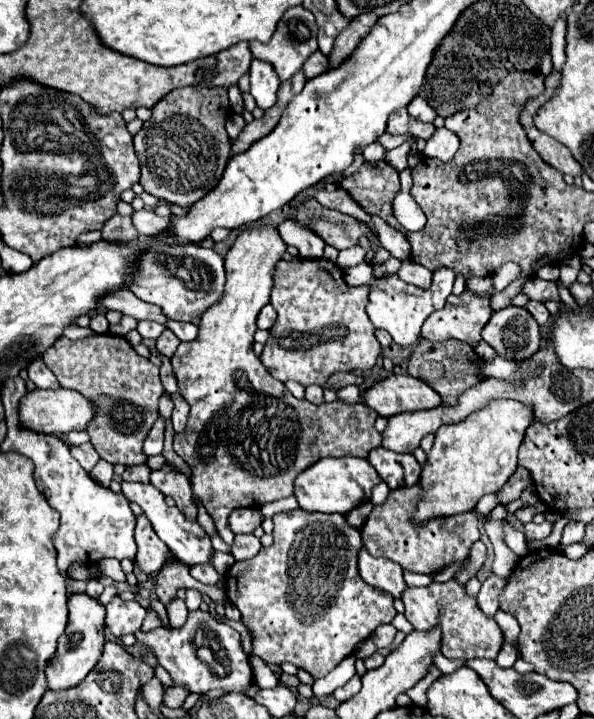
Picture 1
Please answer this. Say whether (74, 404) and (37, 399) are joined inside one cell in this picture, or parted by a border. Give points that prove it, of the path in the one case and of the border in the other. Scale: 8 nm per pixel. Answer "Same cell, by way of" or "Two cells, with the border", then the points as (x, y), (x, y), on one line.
Same cell, by way of (57, 406)

